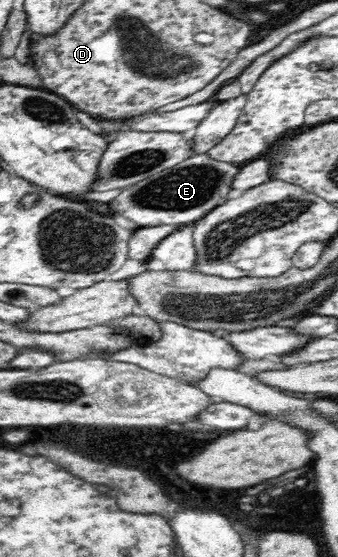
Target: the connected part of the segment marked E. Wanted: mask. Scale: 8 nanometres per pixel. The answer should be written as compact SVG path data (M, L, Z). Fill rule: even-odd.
M195 154L192 158L166 168L157 175L118 190L115 201L108 203L118 216L136 222L138 227L153 227L169 224L189 225L204 218L210 210L224 204L234 192L233 183L239 165L216 161L208 154Z

